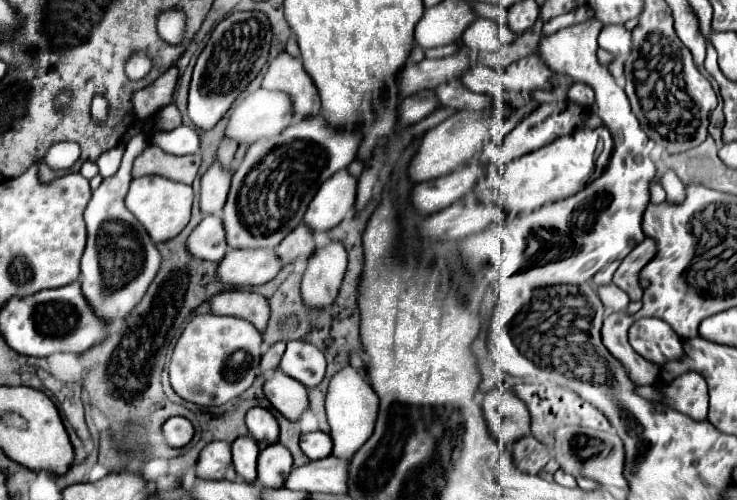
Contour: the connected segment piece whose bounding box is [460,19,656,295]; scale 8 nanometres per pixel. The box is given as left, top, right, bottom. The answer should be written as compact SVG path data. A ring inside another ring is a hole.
M588 19L554 35L542 37L538 51L550 69L594 87L598 115L614 139L610 163L604 173L582 191L566 199L546 203L536 211L522 213L506 225L494 225L460 241L466 269L488 287L494 283L494 271L496 281L518 275L516 283L528 287L530 295L534 287L546 287L550 283L584 283L608 263L624 259L638 243L644 241L642 215L650 201L650 185L656 181L656 165L650 159L654 143L646 137L638 119L632 115L624 89L616 85L610 71L596 59L596 39L600 29L602 23L598 23L598 19Z

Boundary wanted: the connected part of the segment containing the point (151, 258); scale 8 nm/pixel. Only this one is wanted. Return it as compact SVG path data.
M140 133L132 137L126 145L122 165L116 175L102 181L102 185L92 193L92 199L86 207L84 219L88 227L88 243L80 261L80 283L82 295L92 307L92 311L106 321L108 325L124 321L130 311L140 303L148 285L160 267L160 255L150 235L142 231L142 225L124 205L126 191L132 181L132 161L138 151L146 147L146 137Z

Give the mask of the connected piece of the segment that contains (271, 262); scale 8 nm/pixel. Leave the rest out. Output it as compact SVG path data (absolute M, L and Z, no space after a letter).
M234 249L224 255L218 263L216 277L224 285L234 287L256 287L272 281L278 275L278 259L274 259L274 251L250 251L250 249Z

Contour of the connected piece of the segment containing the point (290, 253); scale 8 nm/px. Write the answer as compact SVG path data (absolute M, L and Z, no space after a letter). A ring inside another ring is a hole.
M300 223L290 235L286 235L286 239L282 239L282 243L274 249L276 257L280 259L280 265L288 265L292 261L296 261L296 257L312 257L314 253L314 239L312 239L312 231Z

